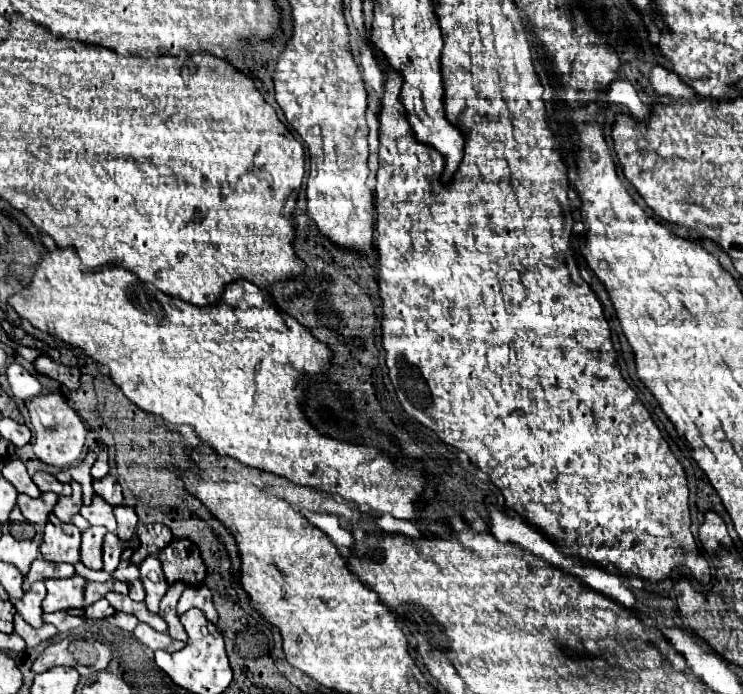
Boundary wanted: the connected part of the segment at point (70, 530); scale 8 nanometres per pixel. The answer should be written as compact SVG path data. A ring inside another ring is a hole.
M50 514L44 530L44 542L40 546L40 552L50 562L68 562L76 568L78 576L84 576L86 580L106 582L112 578L108 572L94 572L88 570L80 562L80 530L74 524L60 522L54 514Z

